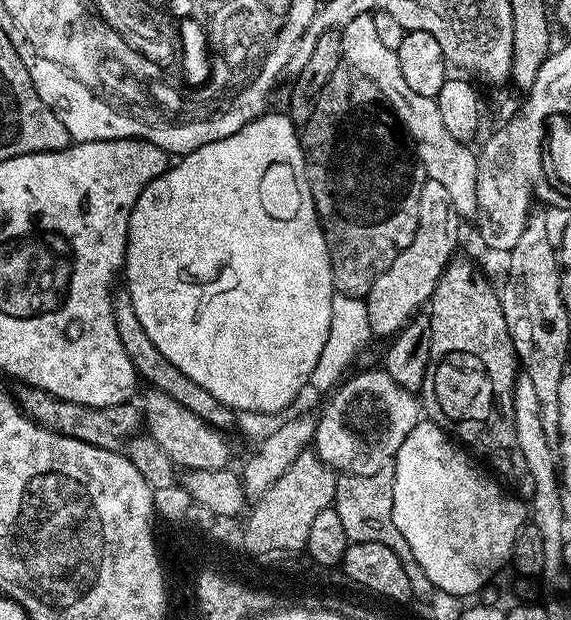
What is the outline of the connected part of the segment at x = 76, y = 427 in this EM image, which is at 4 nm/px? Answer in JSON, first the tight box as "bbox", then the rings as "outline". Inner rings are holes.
{"bbox":[18,384,145,451],"outline":[[[23,384],[18,389],[20,410],[41,428],[69,436],[73,440],[81,440],[85,444],[93,444],[97,448],[122,451],[145,426],[142,409],[131,400],[125,400],[116,406],[86,406],[70,402],[68,398],[53,396],[50,390],[42,390],[33,384]]]}

